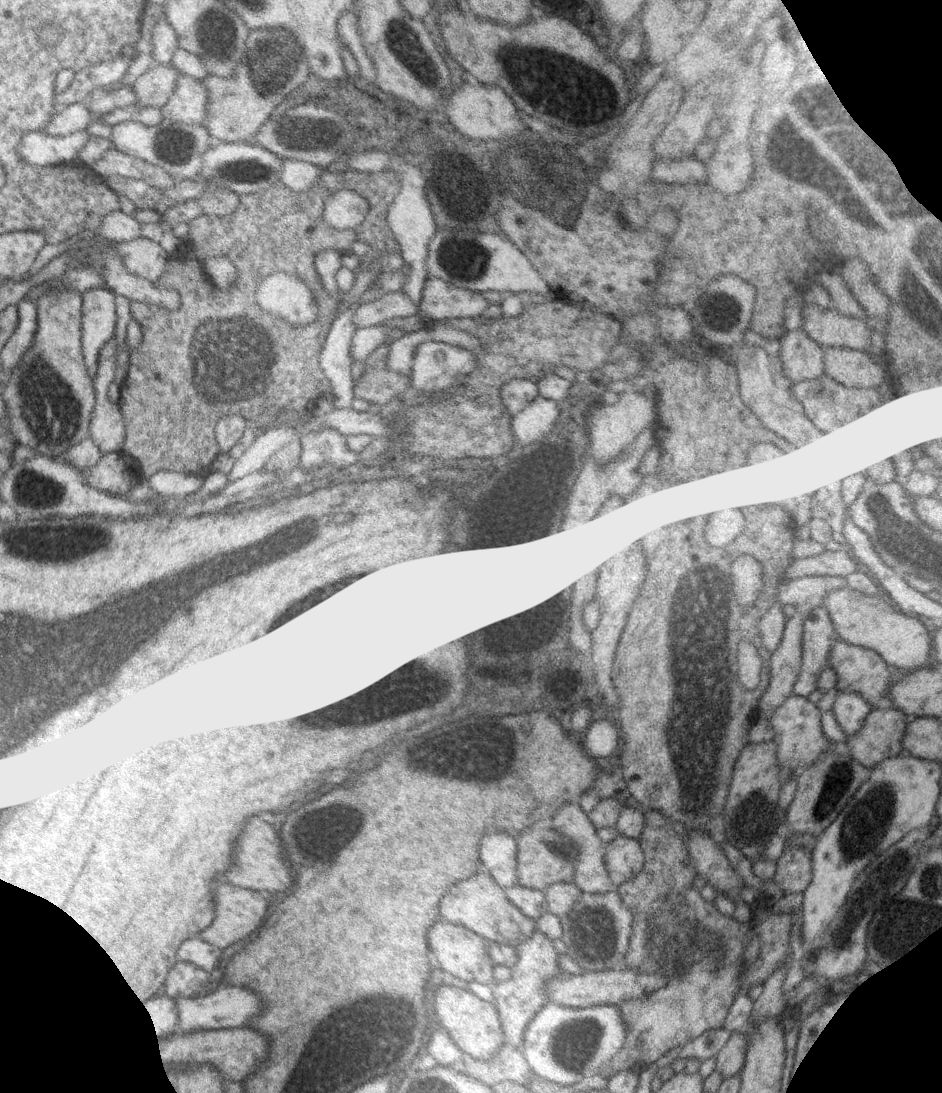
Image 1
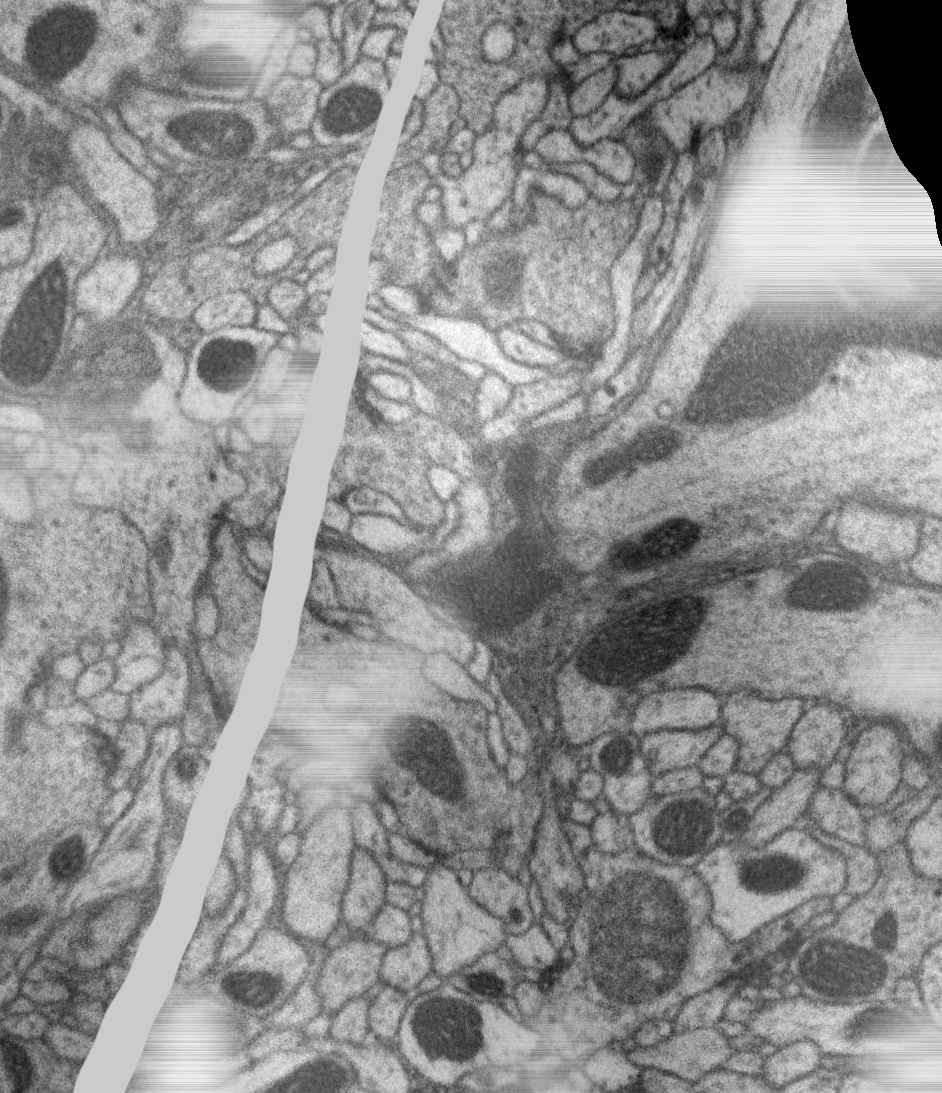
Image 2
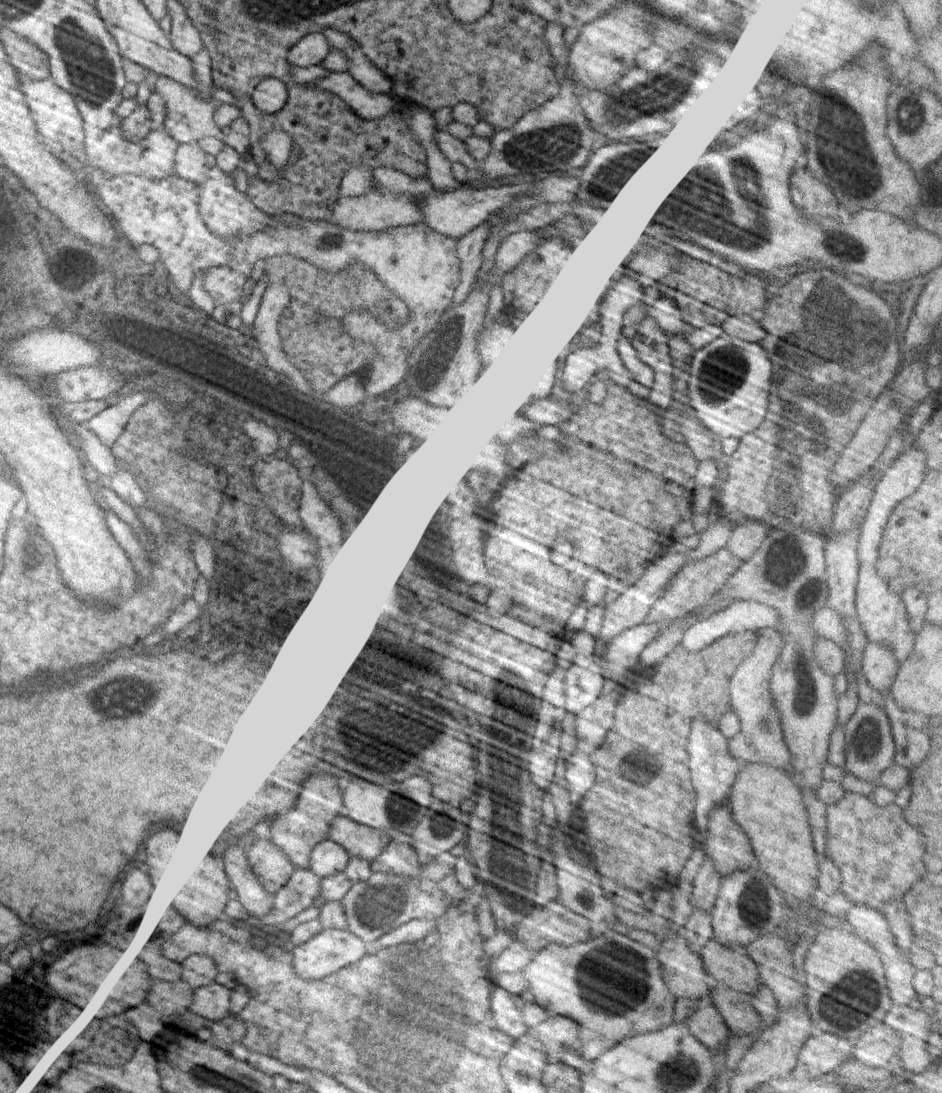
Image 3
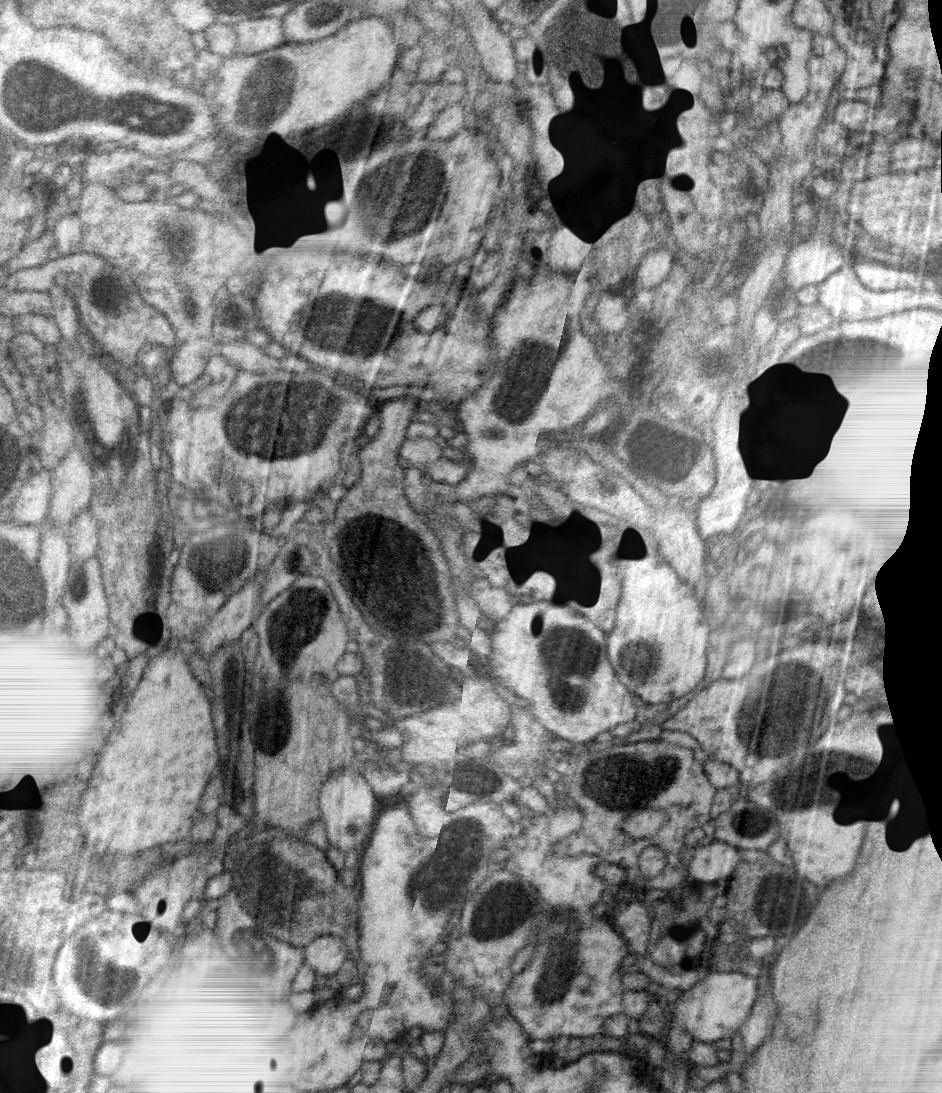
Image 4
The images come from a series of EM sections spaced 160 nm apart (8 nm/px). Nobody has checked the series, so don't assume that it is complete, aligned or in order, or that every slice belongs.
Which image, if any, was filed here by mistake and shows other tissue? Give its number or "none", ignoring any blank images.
4

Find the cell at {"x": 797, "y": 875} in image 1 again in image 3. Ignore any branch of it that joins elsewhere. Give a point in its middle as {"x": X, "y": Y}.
{"x": 521, "y": 1069}

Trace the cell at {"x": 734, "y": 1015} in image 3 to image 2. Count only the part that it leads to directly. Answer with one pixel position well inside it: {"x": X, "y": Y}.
{"x": 349, "y": 1025}

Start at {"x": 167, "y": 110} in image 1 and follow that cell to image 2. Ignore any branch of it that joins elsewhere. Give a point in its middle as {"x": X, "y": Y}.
{"x": 295, "y": 103}

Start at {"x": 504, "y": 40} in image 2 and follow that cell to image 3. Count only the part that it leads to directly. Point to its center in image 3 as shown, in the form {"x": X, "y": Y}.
{"x": 367, "y": 105}

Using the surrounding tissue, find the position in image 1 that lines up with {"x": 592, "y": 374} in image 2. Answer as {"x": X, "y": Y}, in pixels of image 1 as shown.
{"x": 221, "y": 488}

